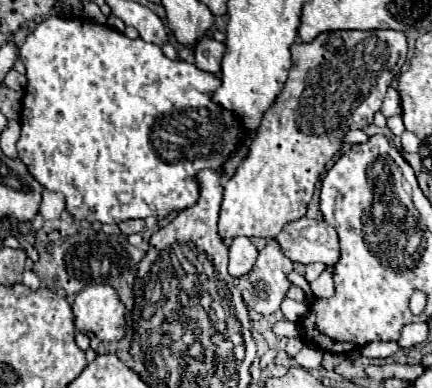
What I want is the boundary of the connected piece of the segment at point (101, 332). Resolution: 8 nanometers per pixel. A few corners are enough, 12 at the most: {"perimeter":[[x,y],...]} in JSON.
{"perimeter":[[109,285],[75,295],[79,333],[99,341],[125,335],[125,307]]}

